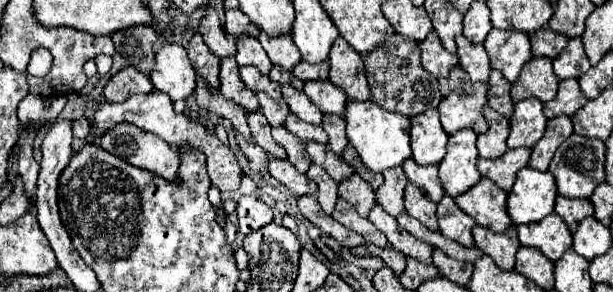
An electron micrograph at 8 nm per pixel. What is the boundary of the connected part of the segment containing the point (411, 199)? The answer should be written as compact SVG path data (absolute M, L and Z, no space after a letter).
M407 183L405 187L405 211L411 217L419 219L427 229L437 231L437 217L435 217L437 203L429 201L425 193L421 193L421 189L417 189L413 183Z

